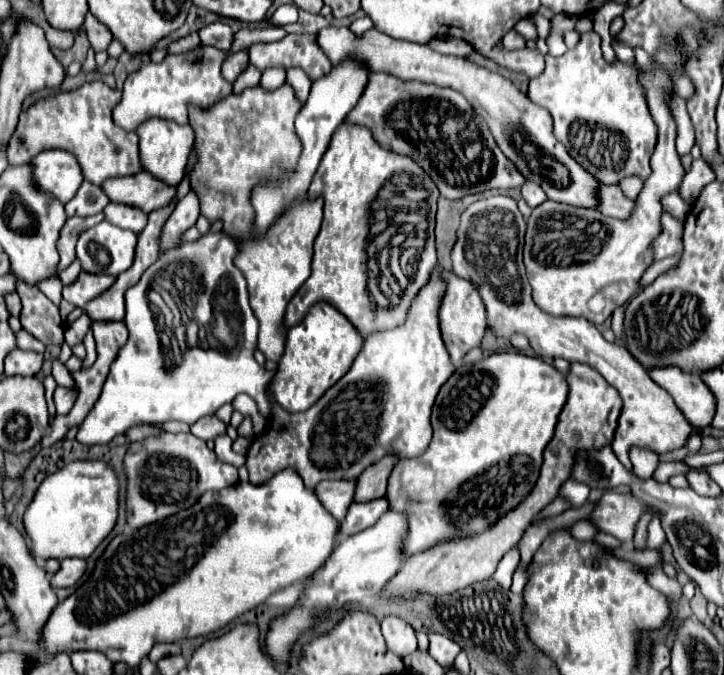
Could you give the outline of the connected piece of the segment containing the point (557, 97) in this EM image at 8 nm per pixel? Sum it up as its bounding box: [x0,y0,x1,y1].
[529,32,657,184]

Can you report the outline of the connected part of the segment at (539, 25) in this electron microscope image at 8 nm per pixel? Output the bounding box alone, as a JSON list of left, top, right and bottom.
[531,12,551,38]

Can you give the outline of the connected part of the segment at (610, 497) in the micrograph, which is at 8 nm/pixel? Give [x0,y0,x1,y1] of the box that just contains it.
[591,490,649,542]

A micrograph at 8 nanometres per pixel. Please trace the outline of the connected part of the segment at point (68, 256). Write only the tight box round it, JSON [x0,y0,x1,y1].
[57,214,103,272]

